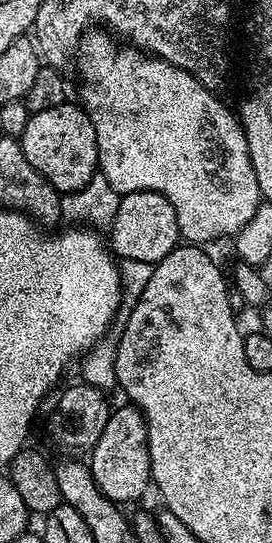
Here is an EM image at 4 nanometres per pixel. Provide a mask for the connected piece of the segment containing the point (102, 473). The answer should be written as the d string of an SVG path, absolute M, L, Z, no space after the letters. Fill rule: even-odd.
M126 402L123 405L123 408L115 407L111 411L108 426L104 426L104 434L100 434L100 442L96 442L88 456L90 473L92 478L96 478L96 486L100 486L102 493L119 506L127 506L133 500L140 499L152 488L146 419L133 404Z

